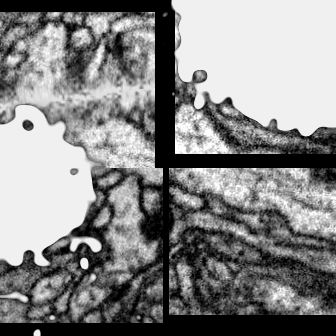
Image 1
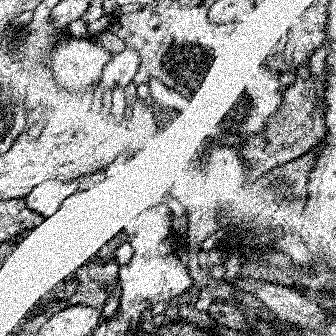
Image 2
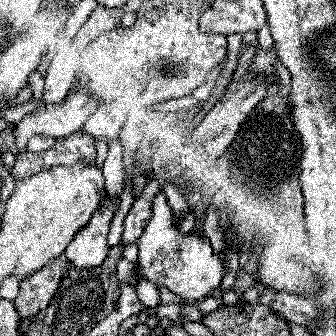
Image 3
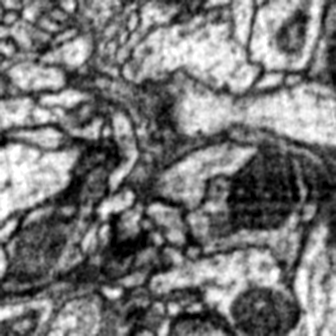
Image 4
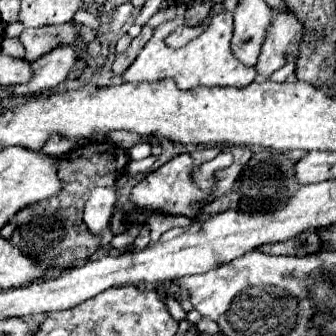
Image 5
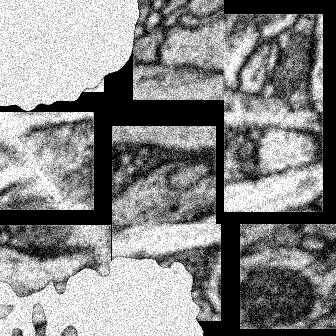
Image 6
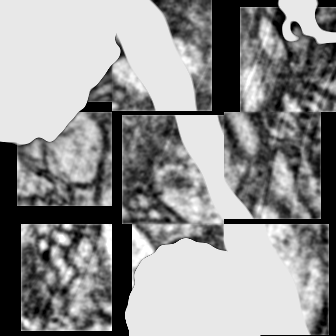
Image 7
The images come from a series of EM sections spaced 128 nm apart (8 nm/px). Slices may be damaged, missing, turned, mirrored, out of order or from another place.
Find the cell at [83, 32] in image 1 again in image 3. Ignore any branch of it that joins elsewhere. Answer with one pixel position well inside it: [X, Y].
[59, 77]

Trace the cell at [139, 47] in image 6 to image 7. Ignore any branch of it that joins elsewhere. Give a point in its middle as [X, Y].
[81, 199]

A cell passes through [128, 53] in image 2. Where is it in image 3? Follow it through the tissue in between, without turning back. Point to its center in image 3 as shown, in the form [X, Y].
[108, 122]

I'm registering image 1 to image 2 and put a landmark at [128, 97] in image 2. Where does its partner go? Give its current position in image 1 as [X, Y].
[139, 117]

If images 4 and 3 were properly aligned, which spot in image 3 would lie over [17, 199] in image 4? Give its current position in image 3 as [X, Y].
[41, 251]

